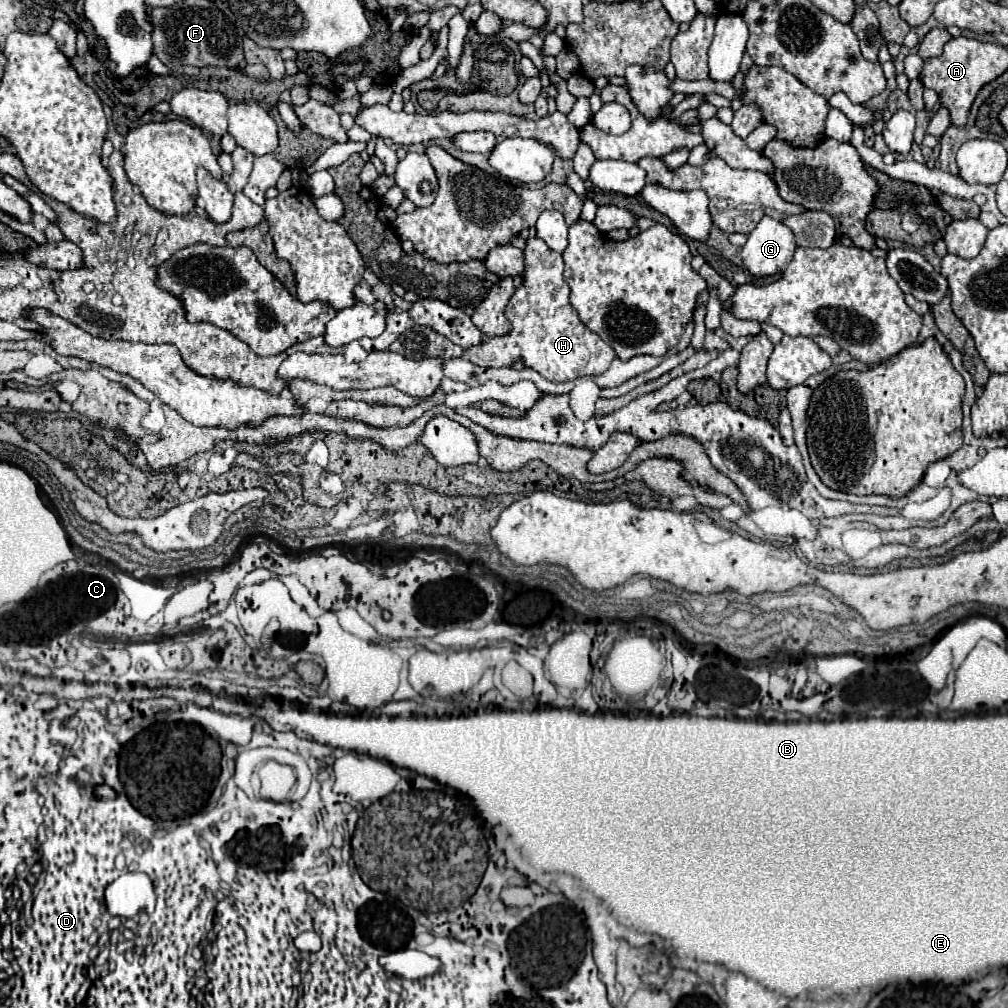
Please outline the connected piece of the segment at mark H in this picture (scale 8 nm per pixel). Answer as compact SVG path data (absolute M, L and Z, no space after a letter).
M529 237L525 247L525 271L523 283L509 299L505 316L511 323L511 331L501 337L485 337L479 345L465 349L465 355L473 365L481 367L511 367L523 361L525 367L535 369L549 381L571 381L583 375L601 375L615 359L613 347L609 347L599 335L587 329L577 311L569 303L569 287L563 279L563 255L549 249L539 237Z

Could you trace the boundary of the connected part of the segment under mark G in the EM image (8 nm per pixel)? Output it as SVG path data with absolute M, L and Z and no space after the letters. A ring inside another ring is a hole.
M763 217L749 233L741 259L751 275L769 277L787 269L795 247L795 235L783 221Z

